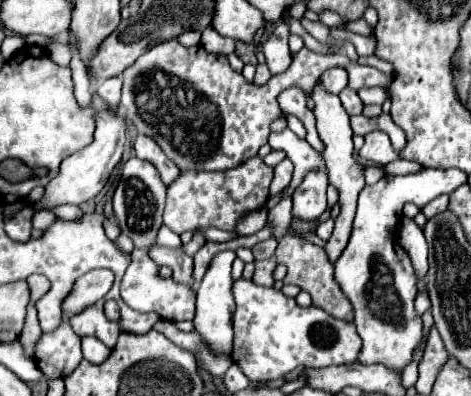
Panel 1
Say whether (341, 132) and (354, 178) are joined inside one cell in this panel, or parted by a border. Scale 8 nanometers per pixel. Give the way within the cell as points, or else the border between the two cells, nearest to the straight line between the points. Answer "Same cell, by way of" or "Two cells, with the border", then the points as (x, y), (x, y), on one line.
Same cell, by way of (343, 159)

